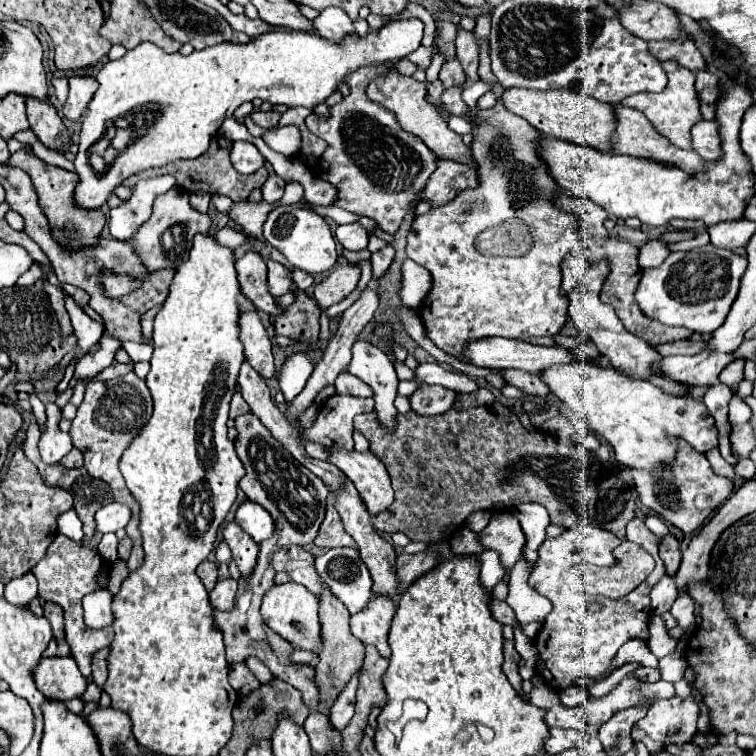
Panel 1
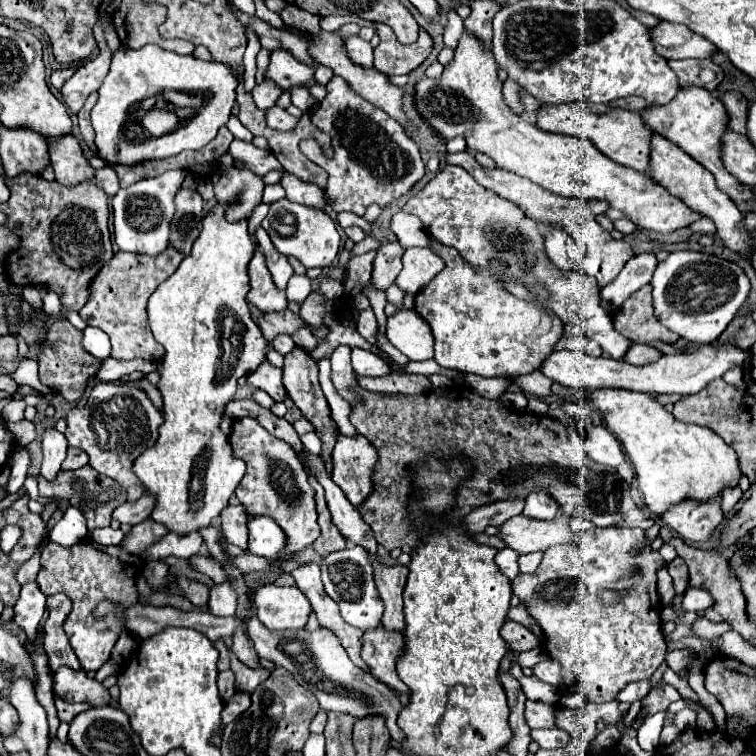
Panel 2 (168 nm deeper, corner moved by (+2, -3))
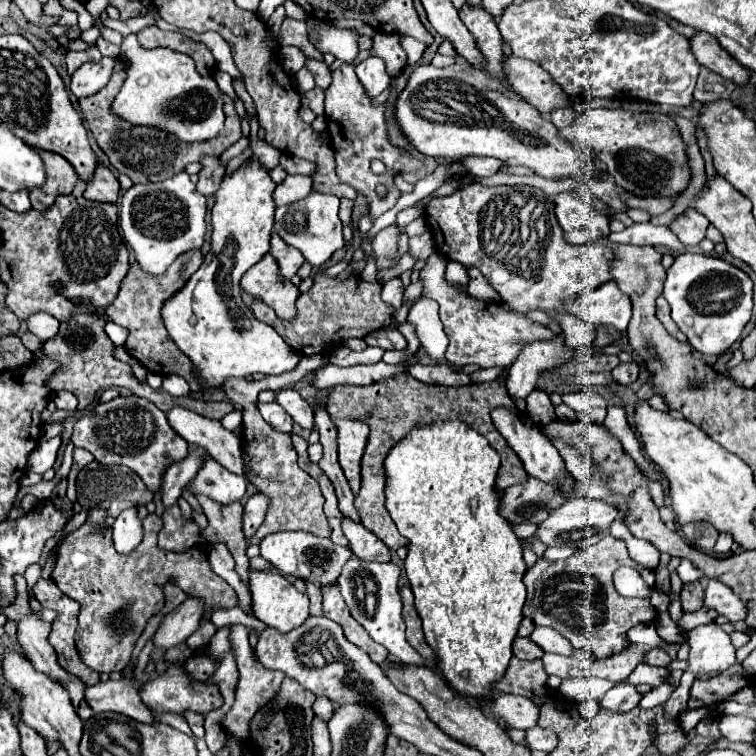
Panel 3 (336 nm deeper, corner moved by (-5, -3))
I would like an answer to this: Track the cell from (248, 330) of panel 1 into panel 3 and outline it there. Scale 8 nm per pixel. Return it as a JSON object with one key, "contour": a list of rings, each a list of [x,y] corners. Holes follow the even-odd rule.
{"contour":[[[282,389],[276,393],[276,401],[302,429],[314,429],[314,407],[308,405],[294,389]]]}

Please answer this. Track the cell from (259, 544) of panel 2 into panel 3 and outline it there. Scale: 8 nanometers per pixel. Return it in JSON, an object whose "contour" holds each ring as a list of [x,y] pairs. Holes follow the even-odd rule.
{"contour":[[[282,531],[282,533],[272,533],[262,539],[260,543],[262,557],[272,563],[280,573],[300,577],[304,581],[310,581],[316,587],[328,587],[336,585],[342,567],[348,563],[352,557],[352,551],[348,547],[336,545],[332,539],[322,539],[314,533],[308,531]]]}

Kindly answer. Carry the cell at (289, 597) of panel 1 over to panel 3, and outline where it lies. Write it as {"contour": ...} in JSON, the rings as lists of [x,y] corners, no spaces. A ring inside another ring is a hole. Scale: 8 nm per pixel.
{"contour":[[[250,569],[250,593],[252,593],[252,613],[256,619],[260,619],[266,627],[274,627],[280,633],[288,633],[290,629],[300,627],[308,619],[308,597],[300,593],[286,577],[274,571],[254,571]]]}

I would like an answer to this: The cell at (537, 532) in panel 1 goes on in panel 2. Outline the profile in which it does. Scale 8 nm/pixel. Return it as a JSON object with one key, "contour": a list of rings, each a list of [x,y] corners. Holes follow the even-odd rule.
{"contour":[[[531,493],[525,499],[525,509],[521,515],[537,521],[551,521],[557,517],[557,513],[557,503],[551,497],[545,497],[543,493]]]}

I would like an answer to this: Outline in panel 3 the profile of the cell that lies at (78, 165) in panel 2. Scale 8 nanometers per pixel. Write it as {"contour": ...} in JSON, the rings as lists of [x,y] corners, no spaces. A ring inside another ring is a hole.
{"contour":[[[102,165],[96,169],[96,177],[92,179],[92,185],[88,185],[84,197],[98,203],[116,203],[120,193],[120,183],[114,177],[114,173]]]}

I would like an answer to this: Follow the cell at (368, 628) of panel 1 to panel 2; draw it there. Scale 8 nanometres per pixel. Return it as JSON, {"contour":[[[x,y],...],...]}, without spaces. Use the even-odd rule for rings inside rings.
{"contour":[[[383,625],[367,629],[363,633],[363,643],[361,643],[361,657],[369,665],[371,673],[395,687],[401,693],[407,693],[405,683],[399,679],[395,671],[395,661],[403,651],[403,635],[399,631],[389,631]]]}

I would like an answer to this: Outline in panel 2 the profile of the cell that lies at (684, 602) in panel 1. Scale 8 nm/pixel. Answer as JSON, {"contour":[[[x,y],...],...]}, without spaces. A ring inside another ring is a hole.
{"contour":[[[689,587],[689,589],[681,595],[679,605],[681,605],[683,611],[697,611],[697,613],[699,613],[699,611],[705,611],[707,607],[711,607],[711,605],[713,605],[713,599],[709,597],[707,591]]]}

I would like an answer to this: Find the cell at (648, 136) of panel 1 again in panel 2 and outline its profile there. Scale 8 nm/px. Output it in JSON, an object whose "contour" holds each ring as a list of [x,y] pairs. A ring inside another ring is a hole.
{"contour":[[[659,133],[651,135],[651,143],[649,143],[649,173],[651,173],[651,177],[657,183],[667,187],[669,193],[679,197],[685,205],[689,205],[691,209],[695,209],[695,211],[707,215],[709,219],[713,219],[713,223],[717,225],[717,237],[723,239],[723,243],[729,249],[733,249],[737,253],[743,253],[743,255],[749,255],[749,251],[751,251],[749,233],[739,227],[739,221],[743,219],[743,213],[737,209],[737,205],[731,201],[731,197],[727,193],[723,193],[715,185],[713,175],[701,163],[693,161],[693,157],[689,157],[683,149],[679,149],[675,143],[667,141]]]}

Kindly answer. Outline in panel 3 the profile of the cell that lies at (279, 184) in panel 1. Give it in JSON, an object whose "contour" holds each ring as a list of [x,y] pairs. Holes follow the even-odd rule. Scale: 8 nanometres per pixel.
{"contour":[[[288,175],[274,193],[274,201],[276,205],[290,205],[294,201],[304,199],[308,193],[312,191],[312,177],[304,177],[304,175]]]}

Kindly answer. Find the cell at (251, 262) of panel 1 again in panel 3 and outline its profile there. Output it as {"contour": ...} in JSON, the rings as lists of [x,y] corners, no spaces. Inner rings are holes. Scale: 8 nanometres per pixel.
{"contour":[[[268,253],[244,273],[240,285],[246,293],[270,305],[280,319],[288,321],[296,317],[296,299],[300,291],[292,281],[282,277],[276,261]]]}

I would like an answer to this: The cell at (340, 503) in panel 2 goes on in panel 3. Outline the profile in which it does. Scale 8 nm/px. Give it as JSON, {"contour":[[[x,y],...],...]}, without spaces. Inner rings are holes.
{"contour":[[[344,517],[342,529],[344,529],[344,535],[348,539],[352,553],[358,559],[374,561],[374,563],[388,563],[390,561],[390,549],[372,531],[368,531],[362,523],[354,523]]]}

